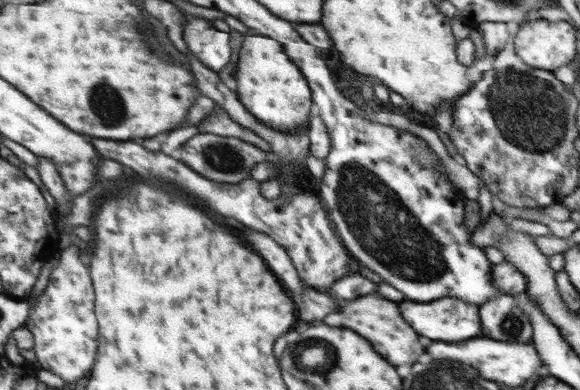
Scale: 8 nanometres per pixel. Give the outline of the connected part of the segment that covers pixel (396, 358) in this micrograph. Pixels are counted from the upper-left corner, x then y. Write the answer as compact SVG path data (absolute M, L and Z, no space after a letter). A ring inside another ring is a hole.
M371 294L371 296L363 296L357 300L351 300L347 304L341 306L341 314L345 318L345 326L359 332L359 336L367 336L367 340L371 340L371 344L375 344L375 348L379 348L379 352L383 352L383 356L387 356L387 360L391 360L391 364L395 366L411 366L419 360L419 356L427 350L427 346L431 344L429 338L421 338L401 316L401 310L395 302L385 300L379 294Z

